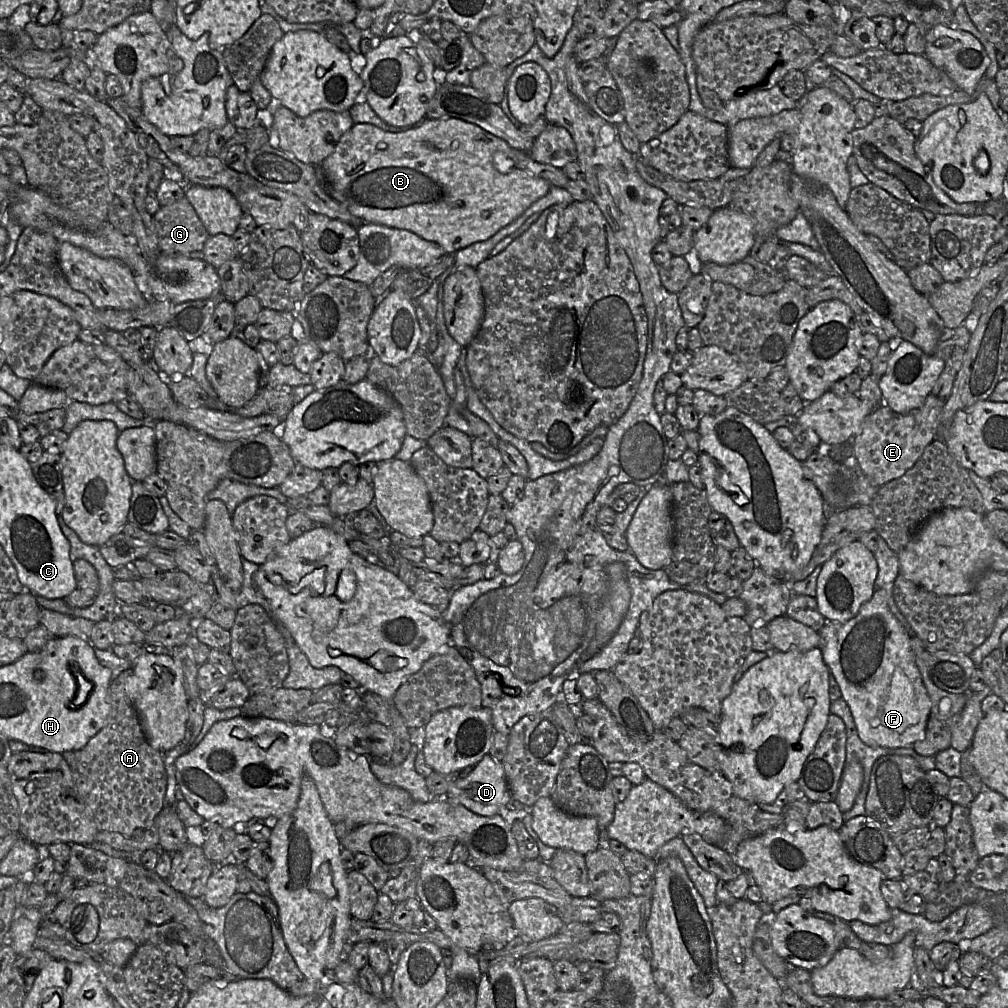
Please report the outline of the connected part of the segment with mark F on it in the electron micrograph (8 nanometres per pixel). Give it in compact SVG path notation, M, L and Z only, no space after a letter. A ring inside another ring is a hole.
M875 589L873 596L850 620L827 621L818 632L823 660L850 707L860 739L869 746L887 748L913 747L916 741L923 739L931 712L931 699L915 662L911 637L890 611L884 591Z

